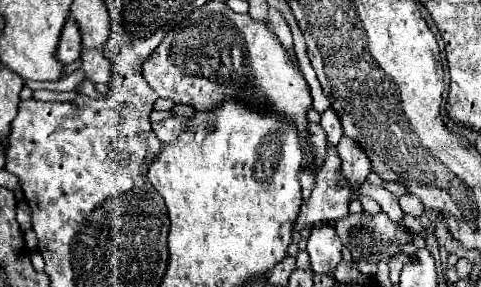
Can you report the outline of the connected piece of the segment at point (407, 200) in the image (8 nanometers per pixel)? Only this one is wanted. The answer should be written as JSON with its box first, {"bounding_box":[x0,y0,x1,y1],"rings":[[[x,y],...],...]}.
{"bounding_box":[400,196,424,218],"rings":[[[402,196],[400,198],[400,208],[402,208],[404,214],[414,216],[414,218],[418,218],[418,216],[424,214],[424,206],[420,204],[418,198],[412,198],[412,196]]]}

